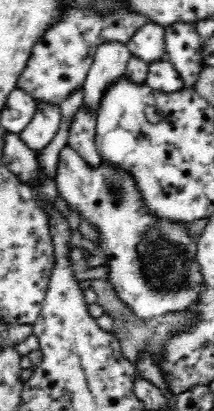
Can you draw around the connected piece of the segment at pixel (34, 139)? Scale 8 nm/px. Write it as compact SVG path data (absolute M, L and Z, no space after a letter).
M38 103L36 115L26 125L26 129L19 133L19 138L24 142L24 145L38 154L54 139L59 130L60 120L60 107Z

